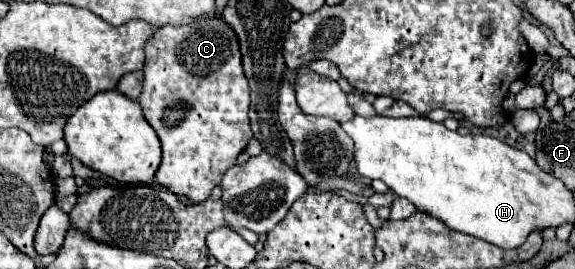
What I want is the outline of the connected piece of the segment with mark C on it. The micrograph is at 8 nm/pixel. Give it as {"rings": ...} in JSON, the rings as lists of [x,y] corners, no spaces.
{"rings":[[[222,17],[200,19],[194,25],[164,25],[146,45],[144,91],[140,103],[148,123],[162,143],[158,185],[174,195],[200,203],[220,185],[228,167],[252,139],[248,123],[250,89],[242,71],[236,33]]]}

